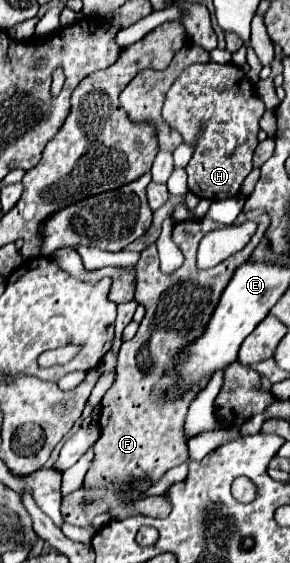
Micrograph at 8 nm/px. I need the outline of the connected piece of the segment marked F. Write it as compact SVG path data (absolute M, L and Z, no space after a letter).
M249 211L241 213L239 223L255 221L257 231L251 237L249 245L245 249L237 251L223 263L219 263L213 269L201 271L195 265L195 253L197 245L203 235L209 231L219 229L219 223L213 221L181 221L173 227L173 241L179 245L179 249L185 255L185 263L171 275L163 275L159 271L159 257L157 257L157 245L151 243L141 251L141 257L135 265L135 299L145 305L145 317L139 325L137 335L121 345L119 361L115 369L115 381L105 393L101 401L101 417L99 417L99 429L101 435L95 443L95 459L87 471L87 477L83 481L83 489L109 489L115 493L137 493L137 485L141 481L149 481L155 485L171 467L181 465L187 457L187 441L183 437L183 421L189 403L193 401L195 393L201 389L193 389L193 393L179 397L177 401L165 401L157 405L155 401L163 399L165 387L169 381L165 381L165 369L169 369L171 355L185 345L185 341L193 341L197 333L205 327L205 321L209 321L209 313L213 313L213 305L217 305L217 297L221 297L221 289L229 283L229 277L233 271L243 265L253 249L263 239L263 233L269 225L269 217L263 211Z

